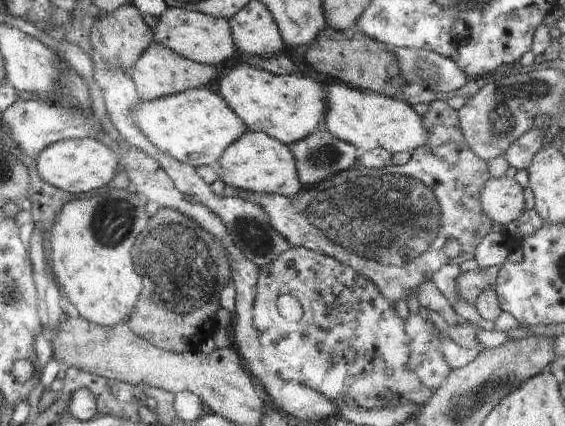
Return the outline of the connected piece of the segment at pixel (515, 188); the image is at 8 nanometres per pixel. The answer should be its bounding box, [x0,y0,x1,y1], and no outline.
[481,177,525,225]

